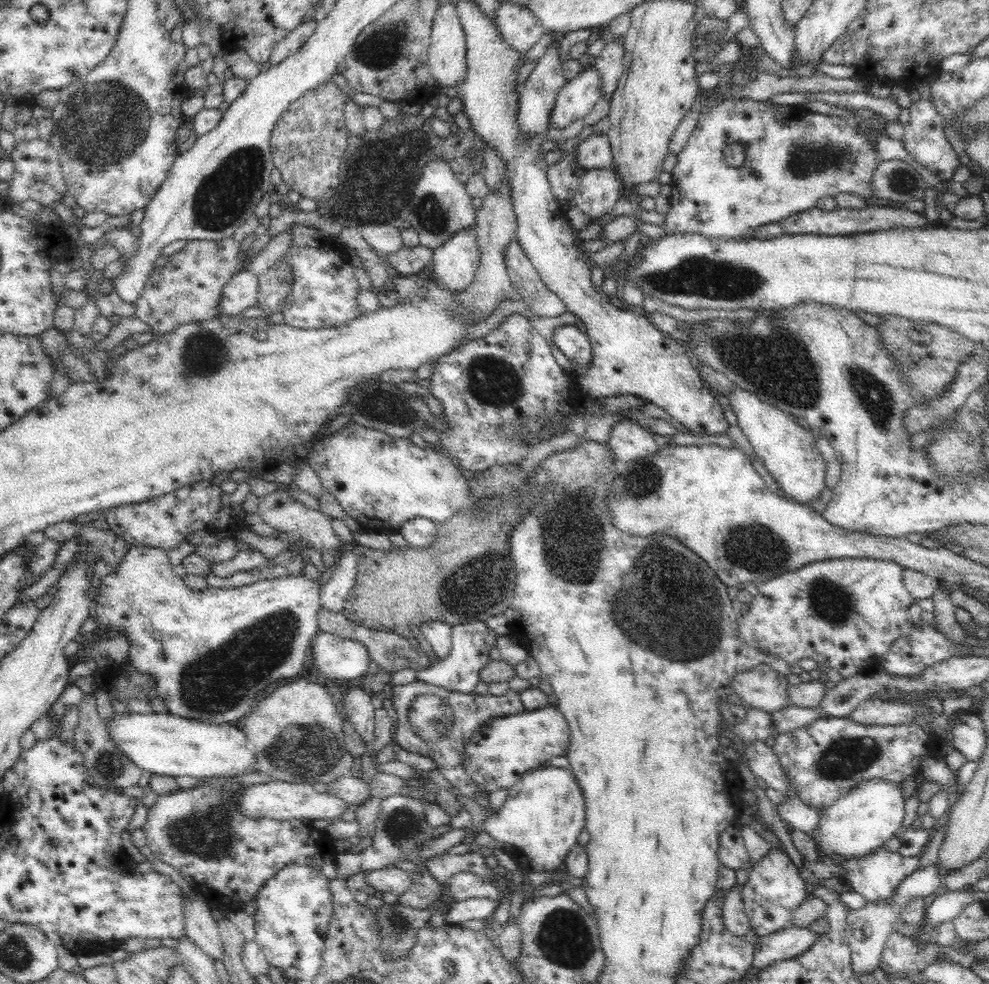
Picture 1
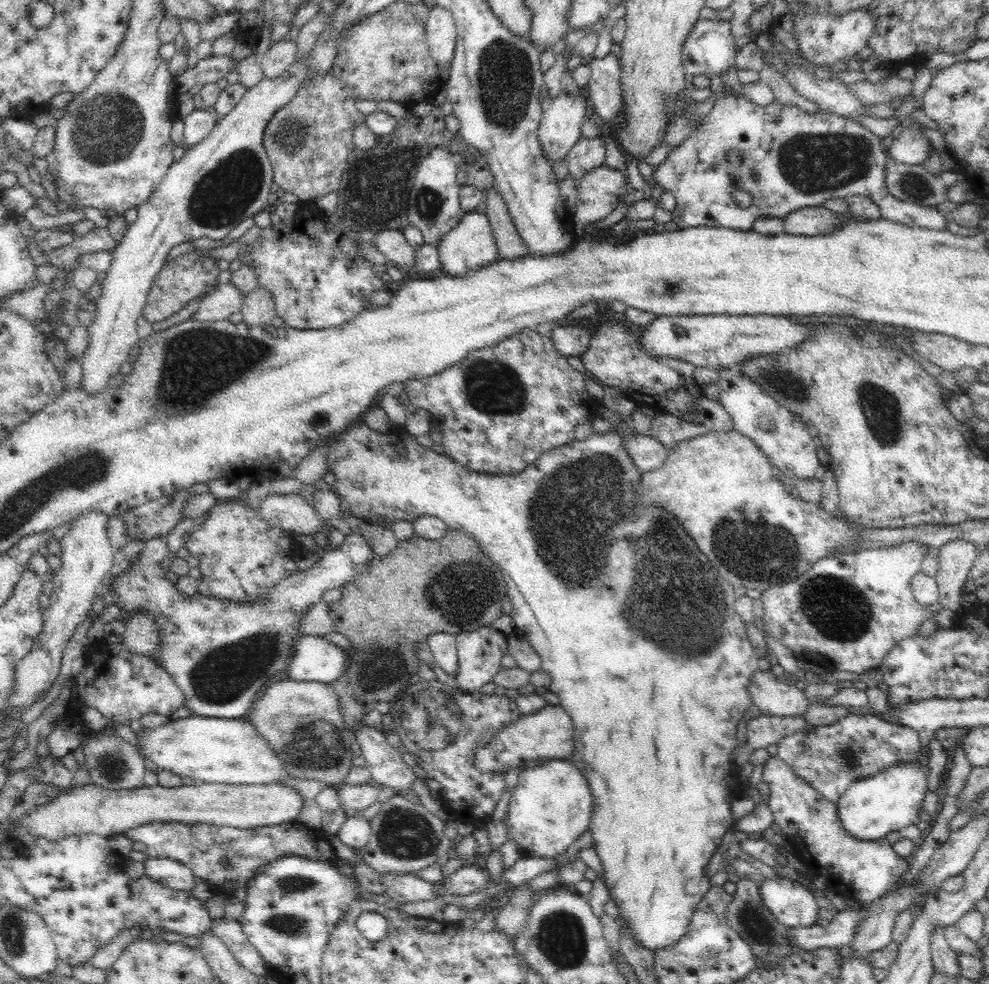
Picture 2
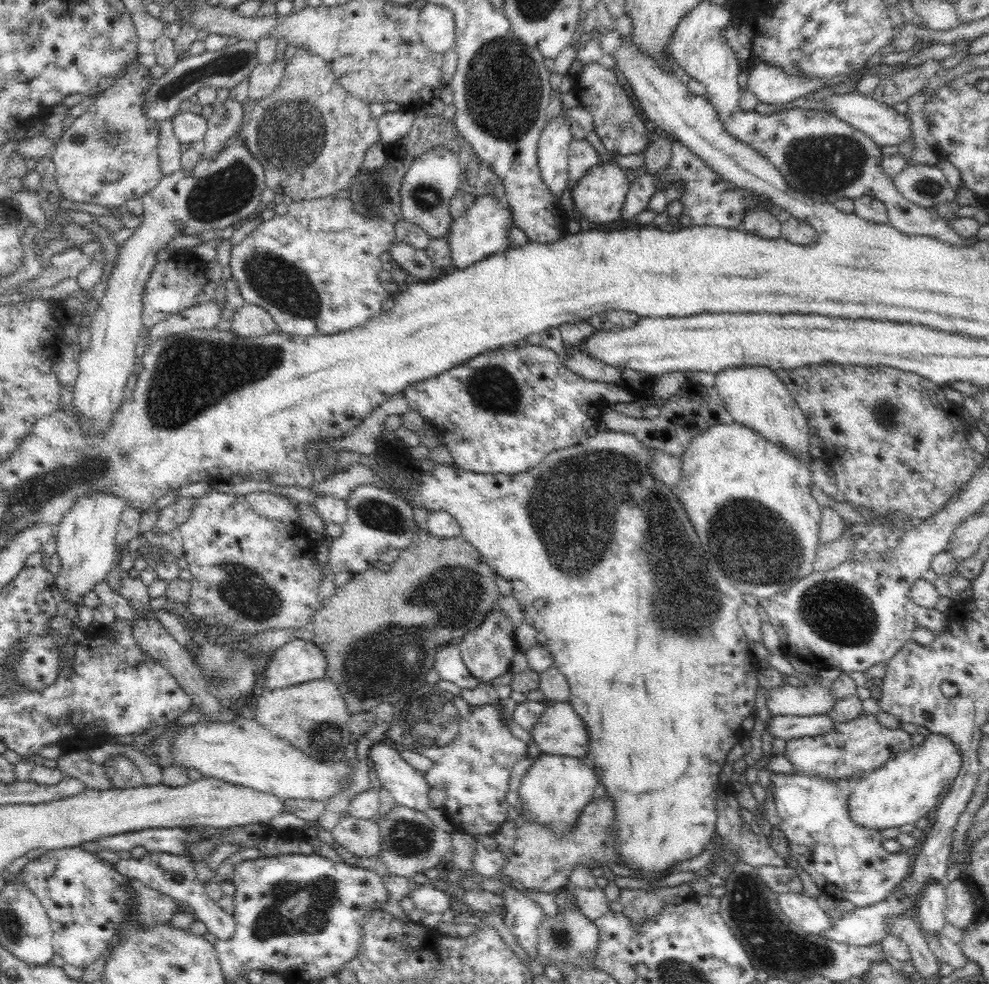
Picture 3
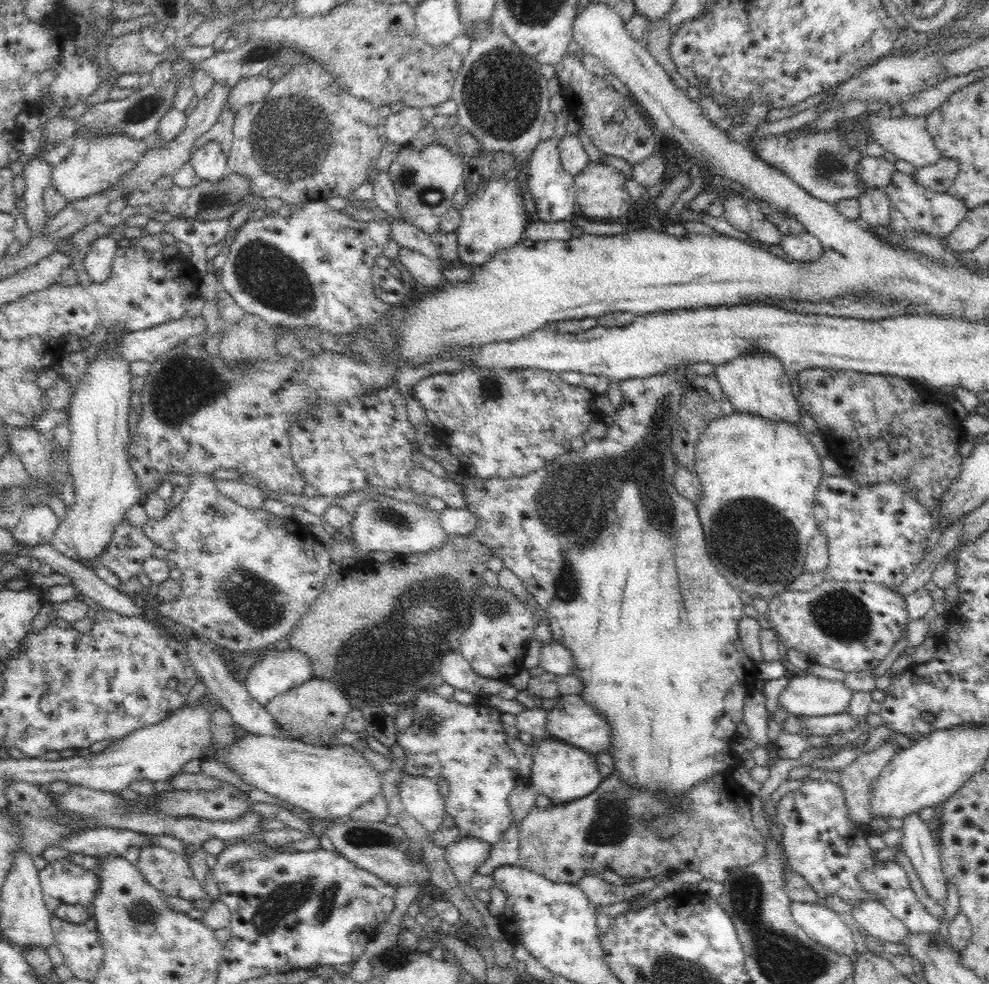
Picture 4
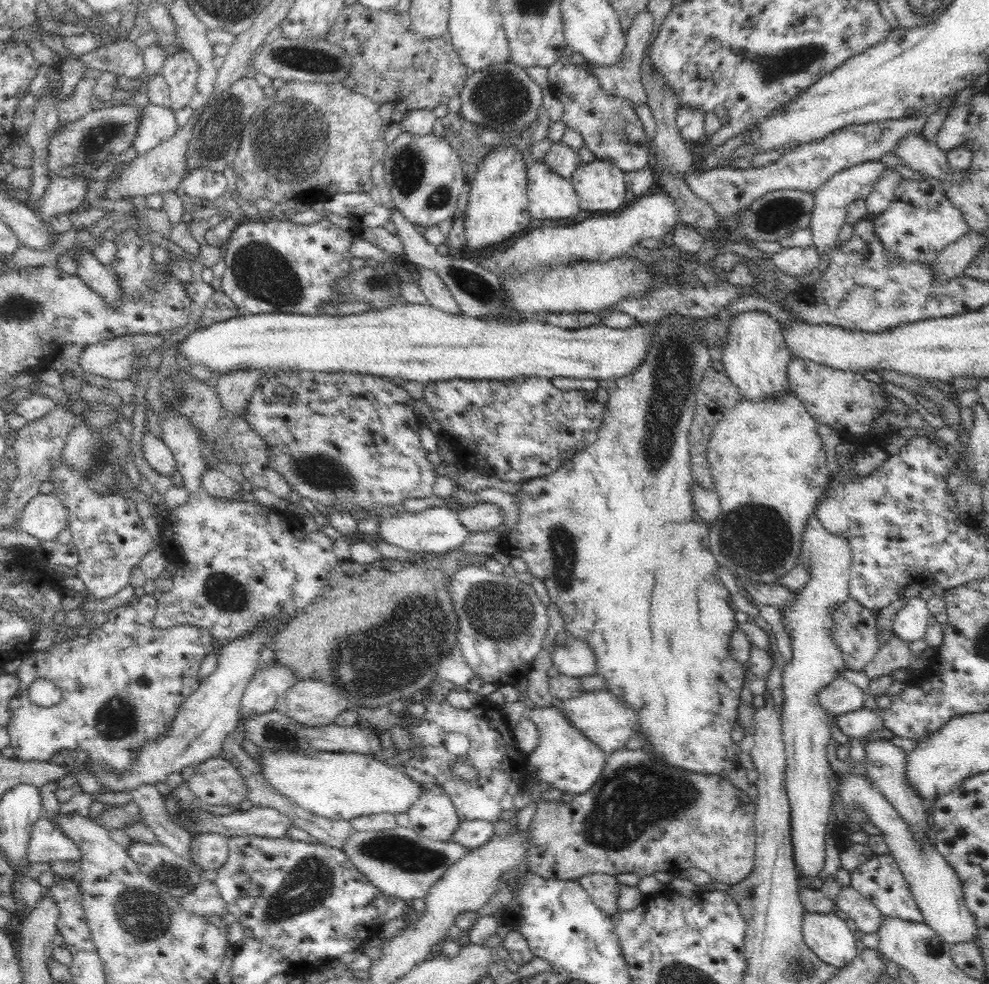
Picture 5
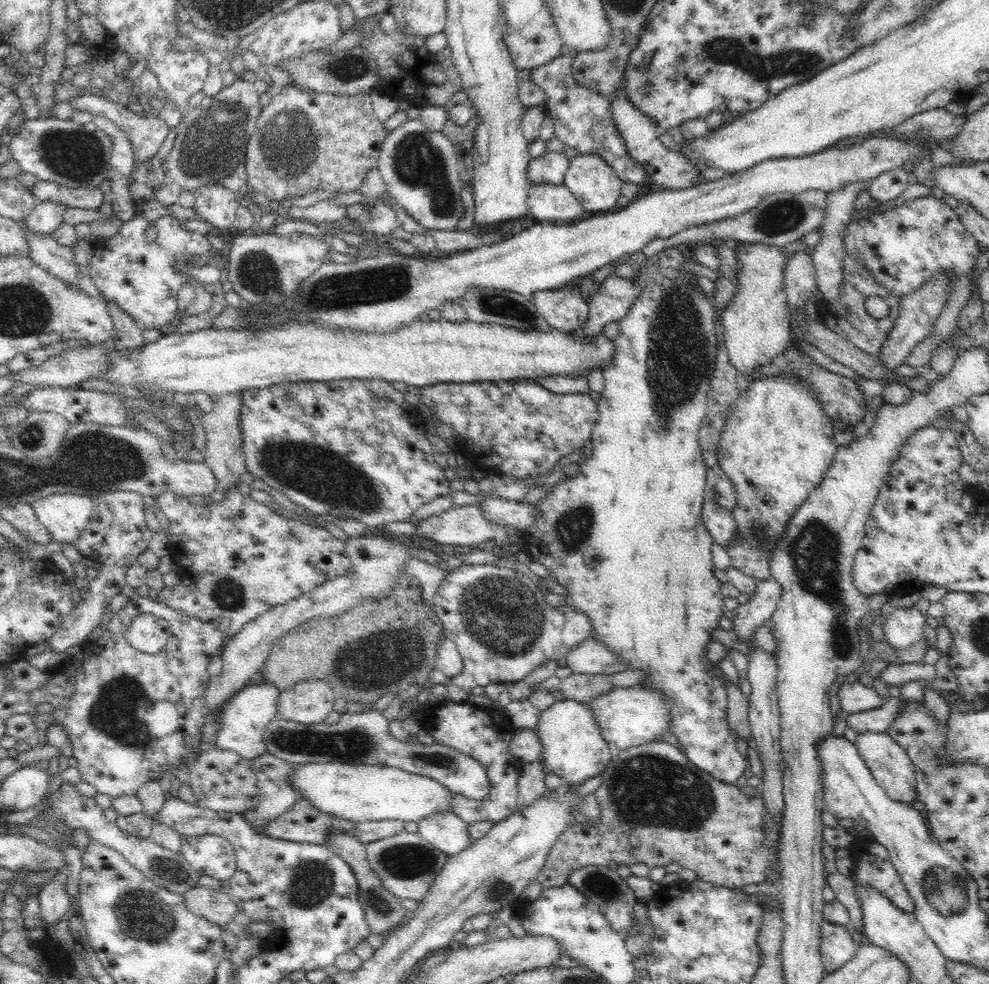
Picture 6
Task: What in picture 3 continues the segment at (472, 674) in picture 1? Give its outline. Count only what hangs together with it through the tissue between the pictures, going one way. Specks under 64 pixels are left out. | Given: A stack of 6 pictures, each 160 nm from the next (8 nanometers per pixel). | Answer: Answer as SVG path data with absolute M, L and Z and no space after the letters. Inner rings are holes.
M490 610L485 616L480 627L465 634L459 642L461 657L466 663L470 674L473 674L480 682L491 682L494 678L509 672L512 658L519 651L515 637L516 626L508 620L504 611Z

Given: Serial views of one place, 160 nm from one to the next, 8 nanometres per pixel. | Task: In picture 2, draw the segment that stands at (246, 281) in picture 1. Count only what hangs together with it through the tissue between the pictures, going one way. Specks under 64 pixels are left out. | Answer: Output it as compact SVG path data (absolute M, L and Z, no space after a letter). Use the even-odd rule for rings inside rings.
M220 284L205 296L190 319L206 322L226 320L230 314L240 310L243 297L234 284Z

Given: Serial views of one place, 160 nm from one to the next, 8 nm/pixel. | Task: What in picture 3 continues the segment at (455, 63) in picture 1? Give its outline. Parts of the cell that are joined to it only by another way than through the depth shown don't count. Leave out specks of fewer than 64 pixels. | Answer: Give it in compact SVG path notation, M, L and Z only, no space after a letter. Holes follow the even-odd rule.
M427 3L419 11L417 31L432 52L444 53L455 44L455 19L448 7Z

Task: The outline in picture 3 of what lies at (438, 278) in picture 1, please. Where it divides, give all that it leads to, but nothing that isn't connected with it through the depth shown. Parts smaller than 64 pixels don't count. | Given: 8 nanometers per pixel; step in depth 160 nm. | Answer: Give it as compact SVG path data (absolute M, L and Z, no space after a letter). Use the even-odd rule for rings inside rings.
M480 194L474 198L464 215L455 220L447 234L451 250L452 264L463 269L475 262L484 260L494 253L504 252L511 247L508 231L514 226L509 206L494 194Z

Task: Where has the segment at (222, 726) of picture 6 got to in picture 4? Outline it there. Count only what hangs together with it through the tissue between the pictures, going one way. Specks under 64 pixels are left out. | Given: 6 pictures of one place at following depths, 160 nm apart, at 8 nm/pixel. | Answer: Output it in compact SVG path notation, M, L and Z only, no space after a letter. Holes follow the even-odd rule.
M272 648L244 672L242 682L252 700L265 706L275 696L308 682L312 677L308 655L294 649L278 652Z

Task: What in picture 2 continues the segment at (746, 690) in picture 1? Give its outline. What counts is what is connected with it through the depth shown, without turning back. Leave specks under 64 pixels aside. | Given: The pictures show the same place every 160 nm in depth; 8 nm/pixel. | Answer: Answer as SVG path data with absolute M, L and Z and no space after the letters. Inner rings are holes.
M756 671L748 685L753 704L761 710L762 715L772 716L803 716L812 704L803 689L796 687L792 680L777 678L772 671Z

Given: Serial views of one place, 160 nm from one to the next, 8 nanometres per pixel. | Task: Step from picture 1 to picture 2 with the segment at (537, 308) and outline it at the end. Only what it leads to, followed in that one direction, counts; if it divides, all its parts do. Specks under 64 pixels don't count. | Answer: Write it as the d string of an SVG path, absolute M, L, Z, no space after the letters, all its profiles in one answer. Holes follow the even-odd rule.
M492 187L484 193L484 196L487 203L485 213L488 215L492 234L498 245L499 258L524 256L529 247L517 231L500 192Z

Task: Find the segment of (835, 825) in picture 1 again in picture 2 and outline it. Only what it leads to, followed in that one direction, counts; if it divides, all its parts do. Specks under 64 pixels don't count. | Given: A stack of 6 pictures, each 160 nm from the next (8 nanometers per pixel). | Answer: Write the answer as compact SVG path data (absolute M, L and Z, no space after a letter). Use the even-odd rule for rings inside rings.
M896 762L885 769L853 782L837 802L838 817L846 833L864 841L885 838L890 832L904 831L916 822L928 788L928 764Z

